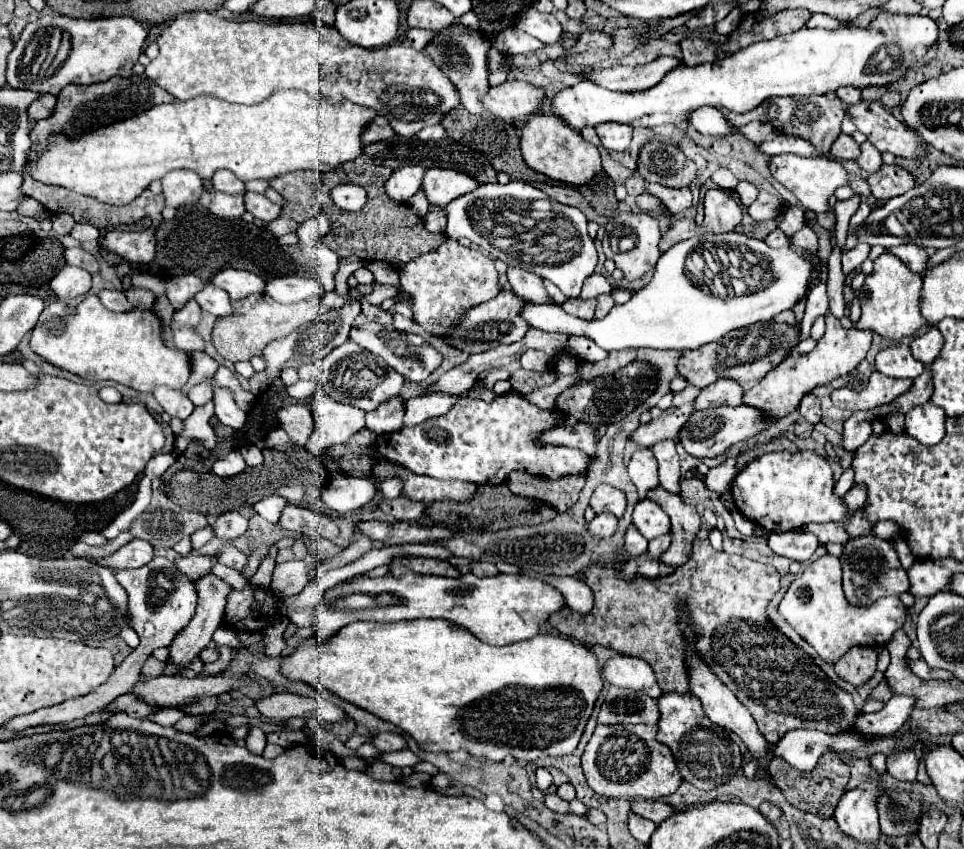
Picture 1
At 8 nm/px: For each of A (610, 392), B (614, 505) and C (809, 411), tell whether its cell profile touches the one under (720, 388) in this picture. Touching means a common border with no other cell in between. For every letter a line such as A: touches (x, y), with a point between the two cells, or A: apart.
A: apart
B: apart
C: apart

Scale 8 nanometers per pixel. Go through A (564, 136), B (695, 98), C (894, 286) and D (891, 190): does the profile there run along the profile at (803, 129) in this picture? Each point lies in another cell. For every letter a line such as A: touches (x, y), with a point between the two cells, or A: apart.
A: apart
B: touches (775, 96)
C: apart
D: apart

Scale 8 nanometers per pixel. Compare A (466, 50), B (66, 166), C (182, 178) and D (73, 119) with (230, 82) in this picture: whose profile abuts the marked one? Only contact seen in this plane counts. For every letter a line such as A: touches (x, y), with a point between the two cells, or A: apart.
A: touches (446, 76)
B: touches (279, 90)
C: apart
D: touches (159, 87)

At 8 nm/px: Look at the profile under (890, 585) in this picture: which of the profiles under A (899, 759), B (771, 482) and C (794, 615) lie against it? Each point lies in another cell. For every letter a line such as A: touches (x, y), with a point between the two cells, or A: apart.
A: apart
B: touches (859, 536)
C: touches (849, 600)

